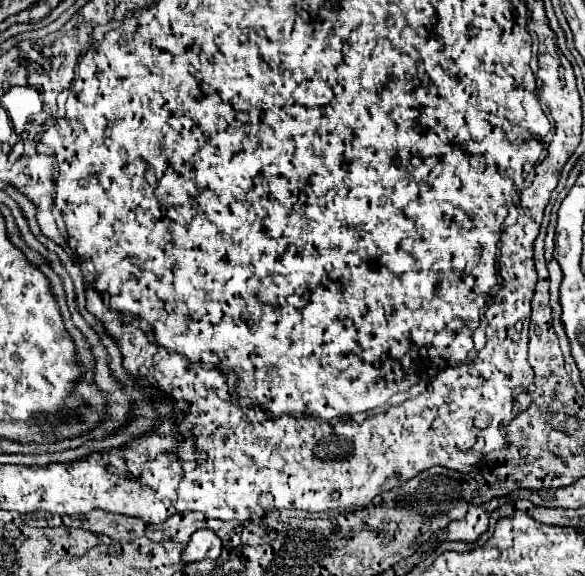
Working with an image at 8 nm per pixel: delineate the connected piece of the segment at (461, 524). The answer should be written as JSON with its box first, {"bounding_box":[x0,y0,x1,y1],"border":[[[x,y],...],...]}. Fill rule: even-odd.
{"bounding_box":[446,506,490,542],"border":[[[470,506],[466,516],[462,520],[450,522],[446,528],[446,540],[460,540],[460,542],[476,542],[478,536],[488,528],[488,518],[490,514],[484,508],[474,508]],[[484,512],[484,514],[478,514]],[[478,514],[478,518],[476,518]]]}

